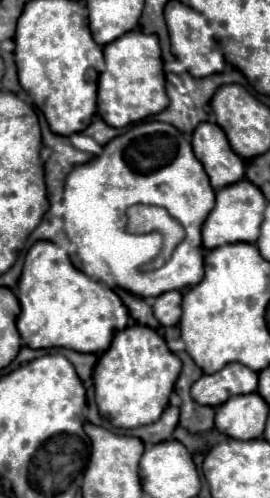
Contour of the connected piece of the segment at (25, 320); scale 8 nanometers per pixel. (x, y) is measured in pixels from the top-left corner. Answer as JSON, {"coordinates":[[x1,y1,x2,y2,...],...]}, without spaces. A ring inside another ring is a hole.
{"coordinates":[[36,242,24,260,18,284,20,316,18,332,26,346,38,348,70,348,84,354,102,354,108,350,114,332,128,324,128,310,122,300,102,284,76,270,68,254,52,242]]}

